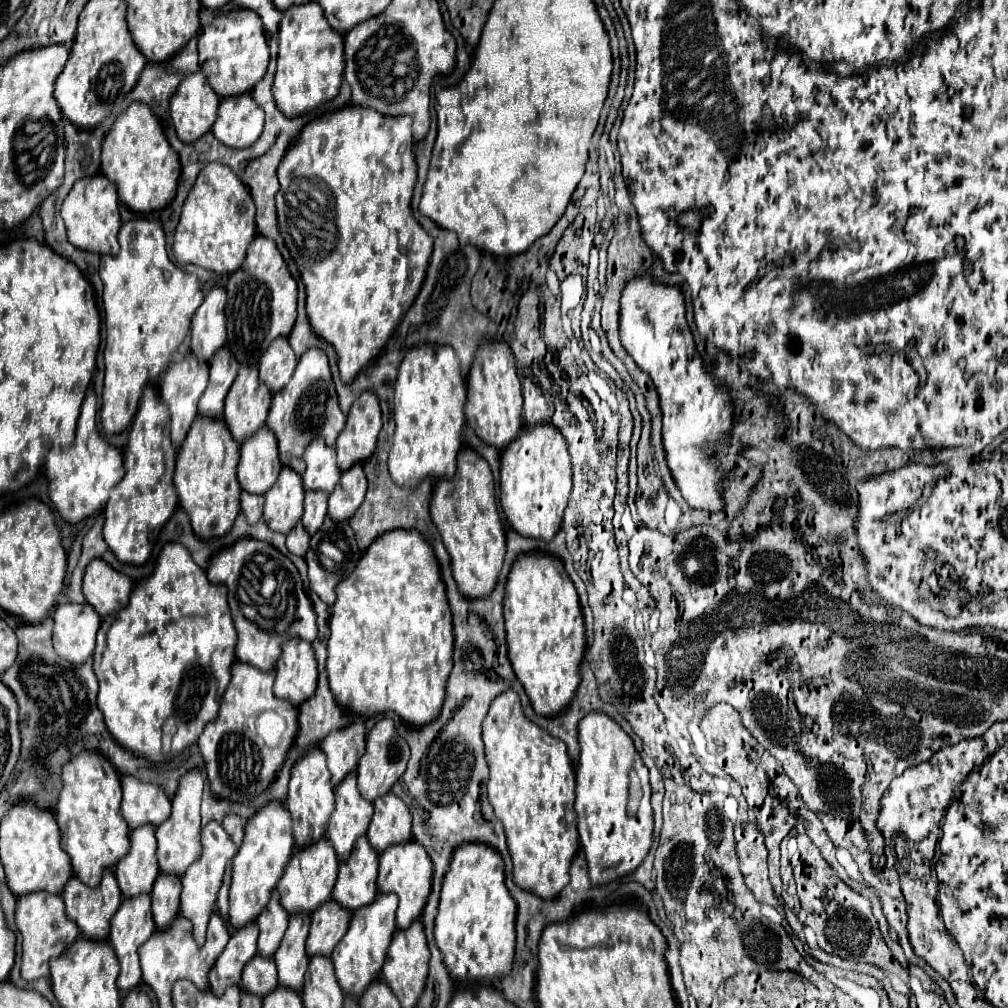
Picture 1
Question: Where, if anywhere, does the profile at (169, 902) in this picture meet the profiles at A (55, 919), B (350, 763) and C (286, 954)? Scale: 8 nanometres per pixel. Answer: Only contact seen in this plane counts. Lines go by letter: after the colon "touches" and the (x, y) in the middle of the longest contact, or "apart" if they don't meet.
A: apart
B: apart
C: apart

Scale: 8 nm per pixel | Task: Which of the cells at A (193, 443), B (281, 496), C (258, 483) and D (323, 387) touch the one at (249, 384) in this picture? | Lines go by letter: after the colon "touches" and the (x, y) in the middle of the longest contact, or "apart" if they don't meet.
A: touches (230, 431)
B: apart
C: touches (253, 434)
D: touches (269, 409)

